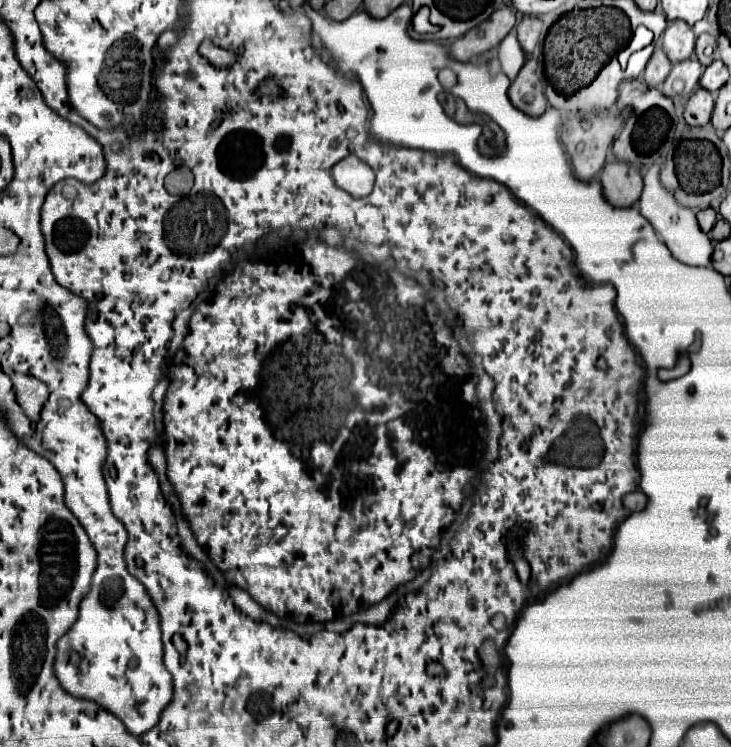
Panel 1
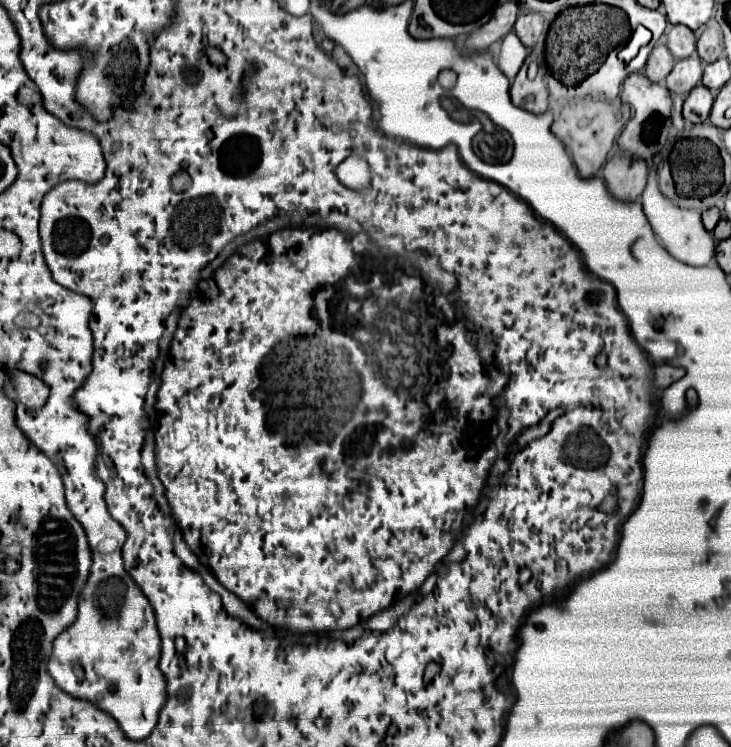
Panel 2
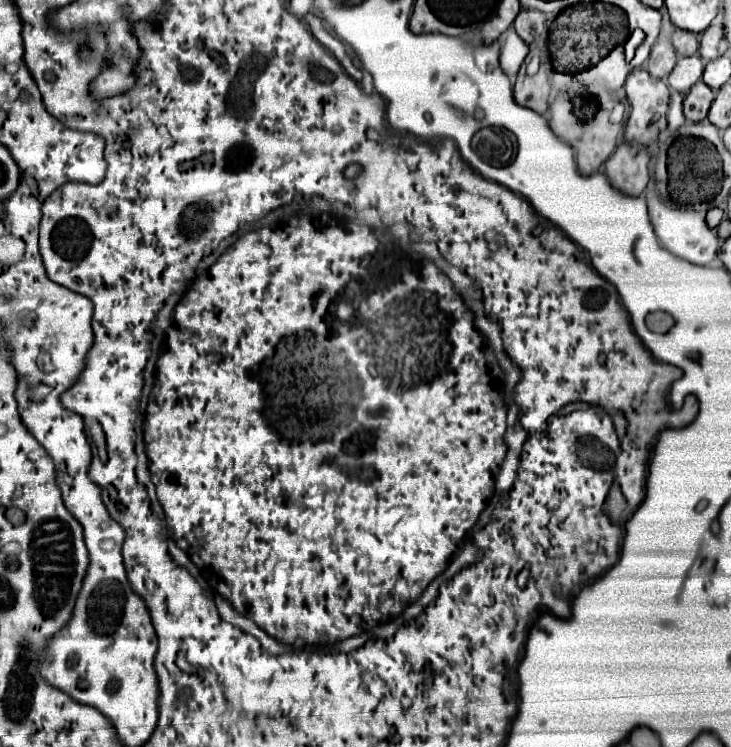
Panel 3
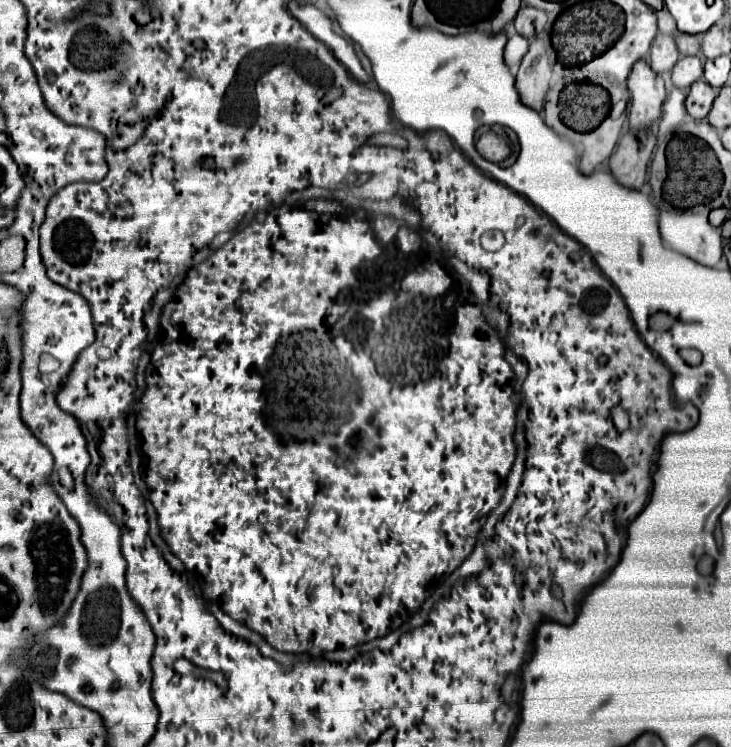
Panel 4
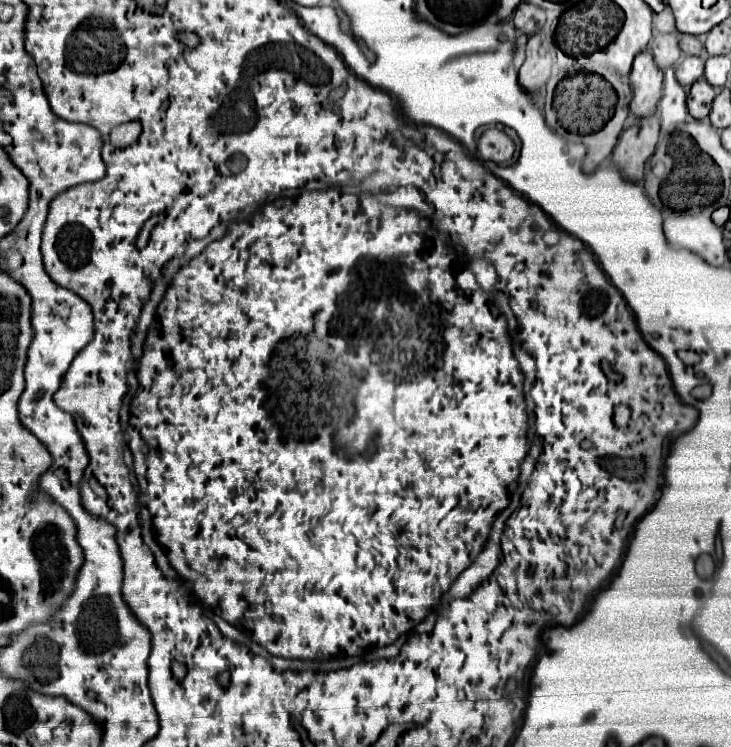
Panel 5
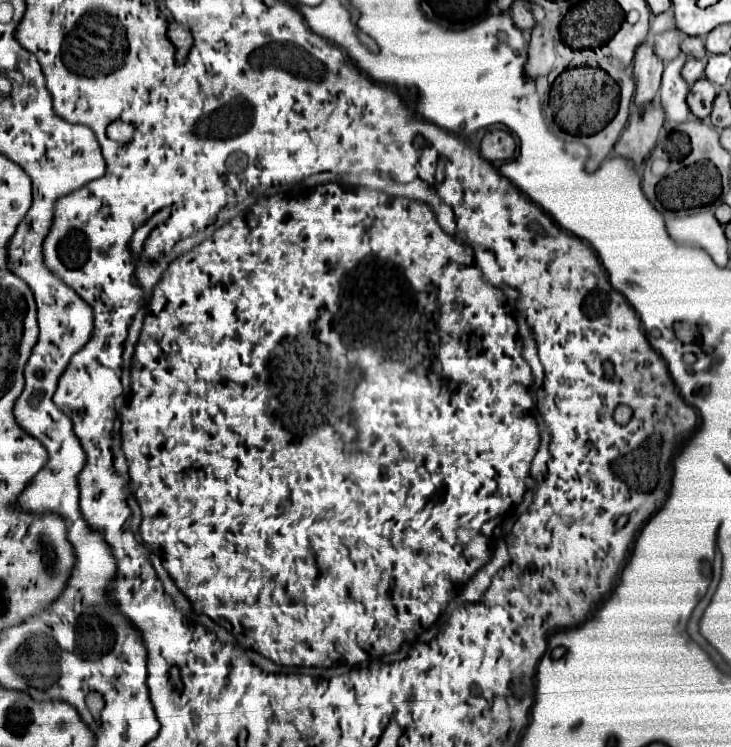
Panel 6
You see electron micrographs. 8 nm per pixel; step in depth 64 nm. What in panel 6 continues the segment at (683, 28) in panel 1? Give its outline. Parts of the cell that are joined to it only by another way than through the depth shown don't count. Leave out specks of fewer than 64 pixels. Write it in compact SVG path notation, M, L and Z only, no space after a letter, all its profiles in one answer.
M684 36L682 52L688 56L694 56L694 58L704 58L708 54L706 46L704 46L704 38L698 38L698 36Z

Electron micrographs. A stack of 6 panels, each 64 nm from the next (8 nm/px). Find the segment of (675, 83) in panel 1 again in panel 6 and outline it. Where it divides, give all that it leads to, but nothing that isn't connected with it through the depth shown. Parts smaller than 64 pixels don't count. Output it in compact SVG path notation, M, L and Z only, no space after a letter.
M688 58L686 66L682 70L684 80L688 82L688 86L692 86L696 80L700 80L704 76L704 60L696 60L696 58Z

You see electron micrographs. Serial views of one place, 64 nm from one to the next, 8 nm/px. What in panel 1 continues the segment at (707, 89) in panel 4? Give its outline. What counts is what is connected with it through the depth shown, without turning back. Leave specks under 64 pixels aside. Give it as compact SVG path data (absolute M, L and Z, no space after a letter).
M696 88L696 92L684 106L684 118L690 126L704 126L712 118L712 108L714 108L712 94L704 88Z

